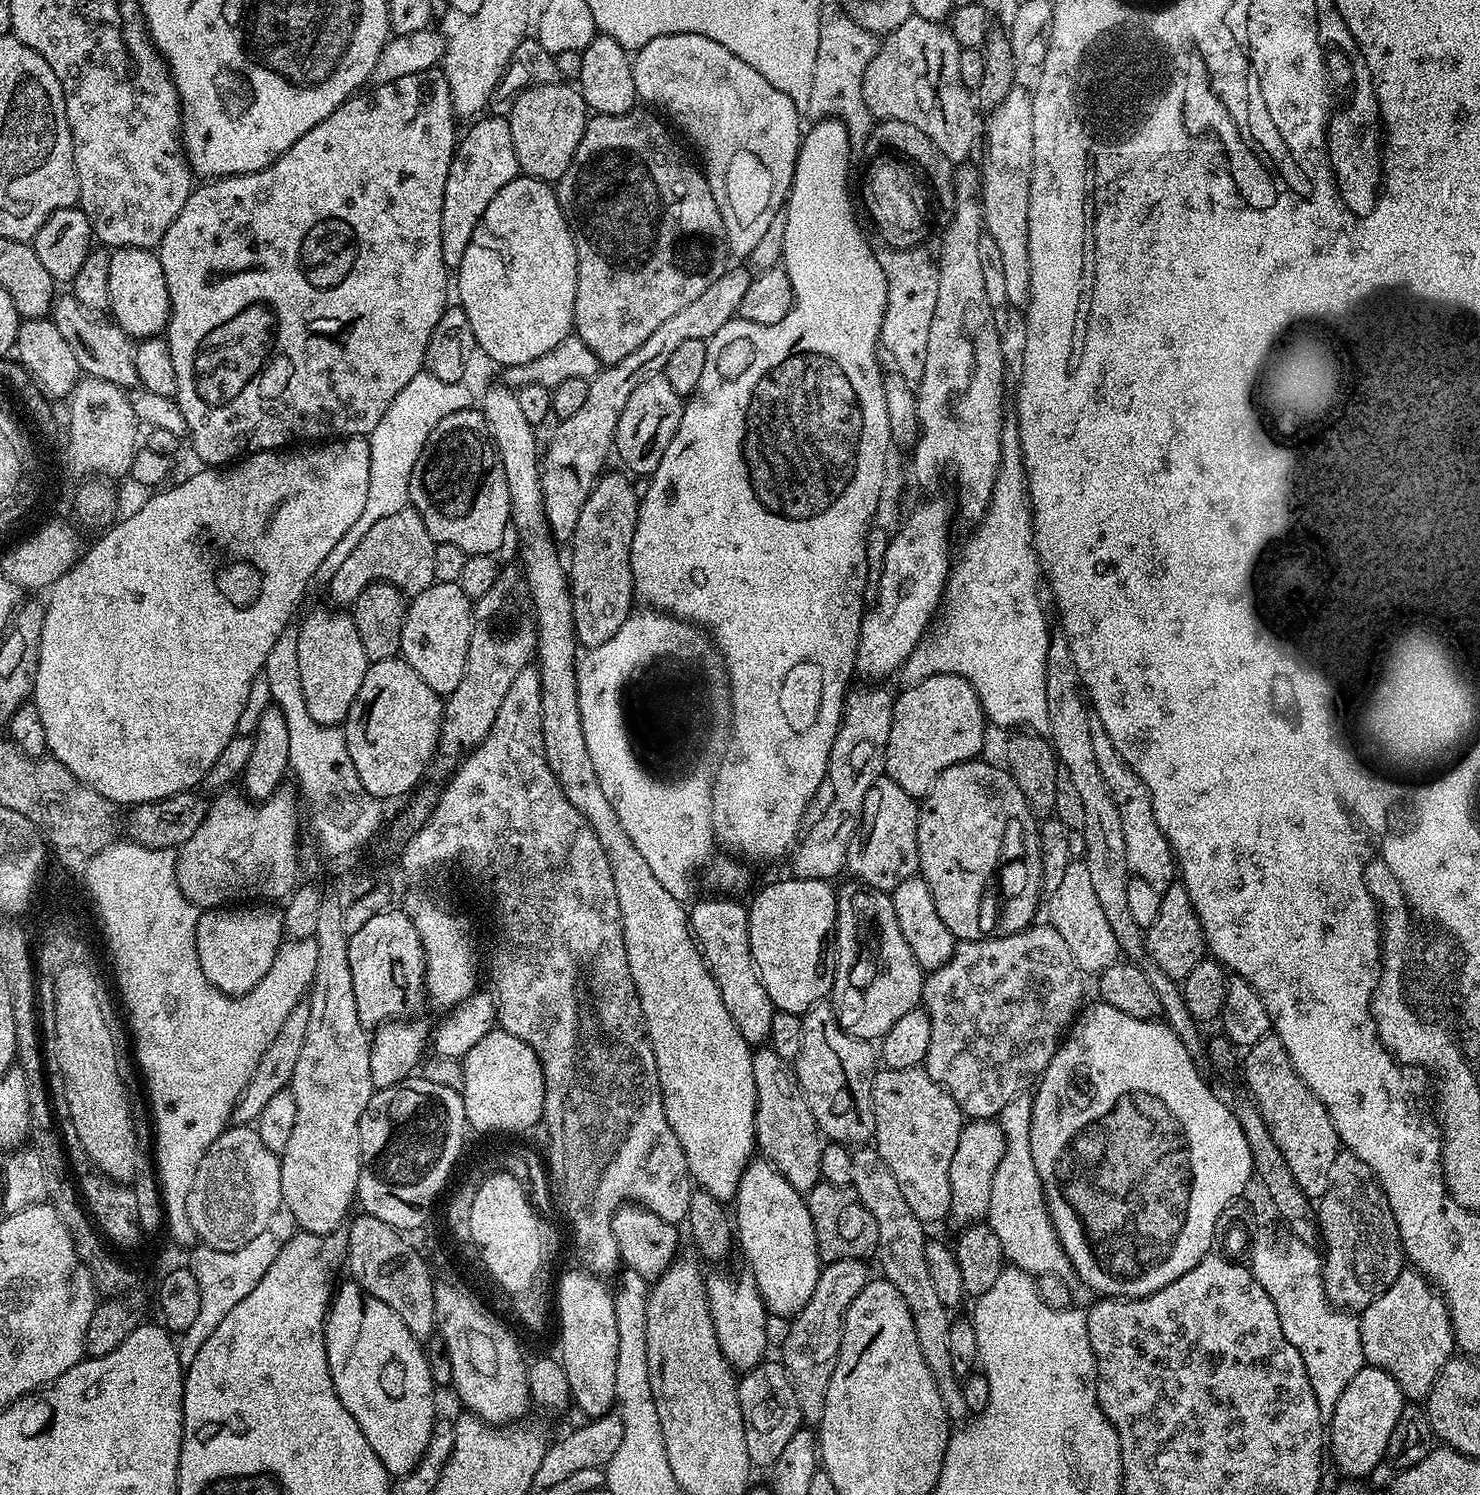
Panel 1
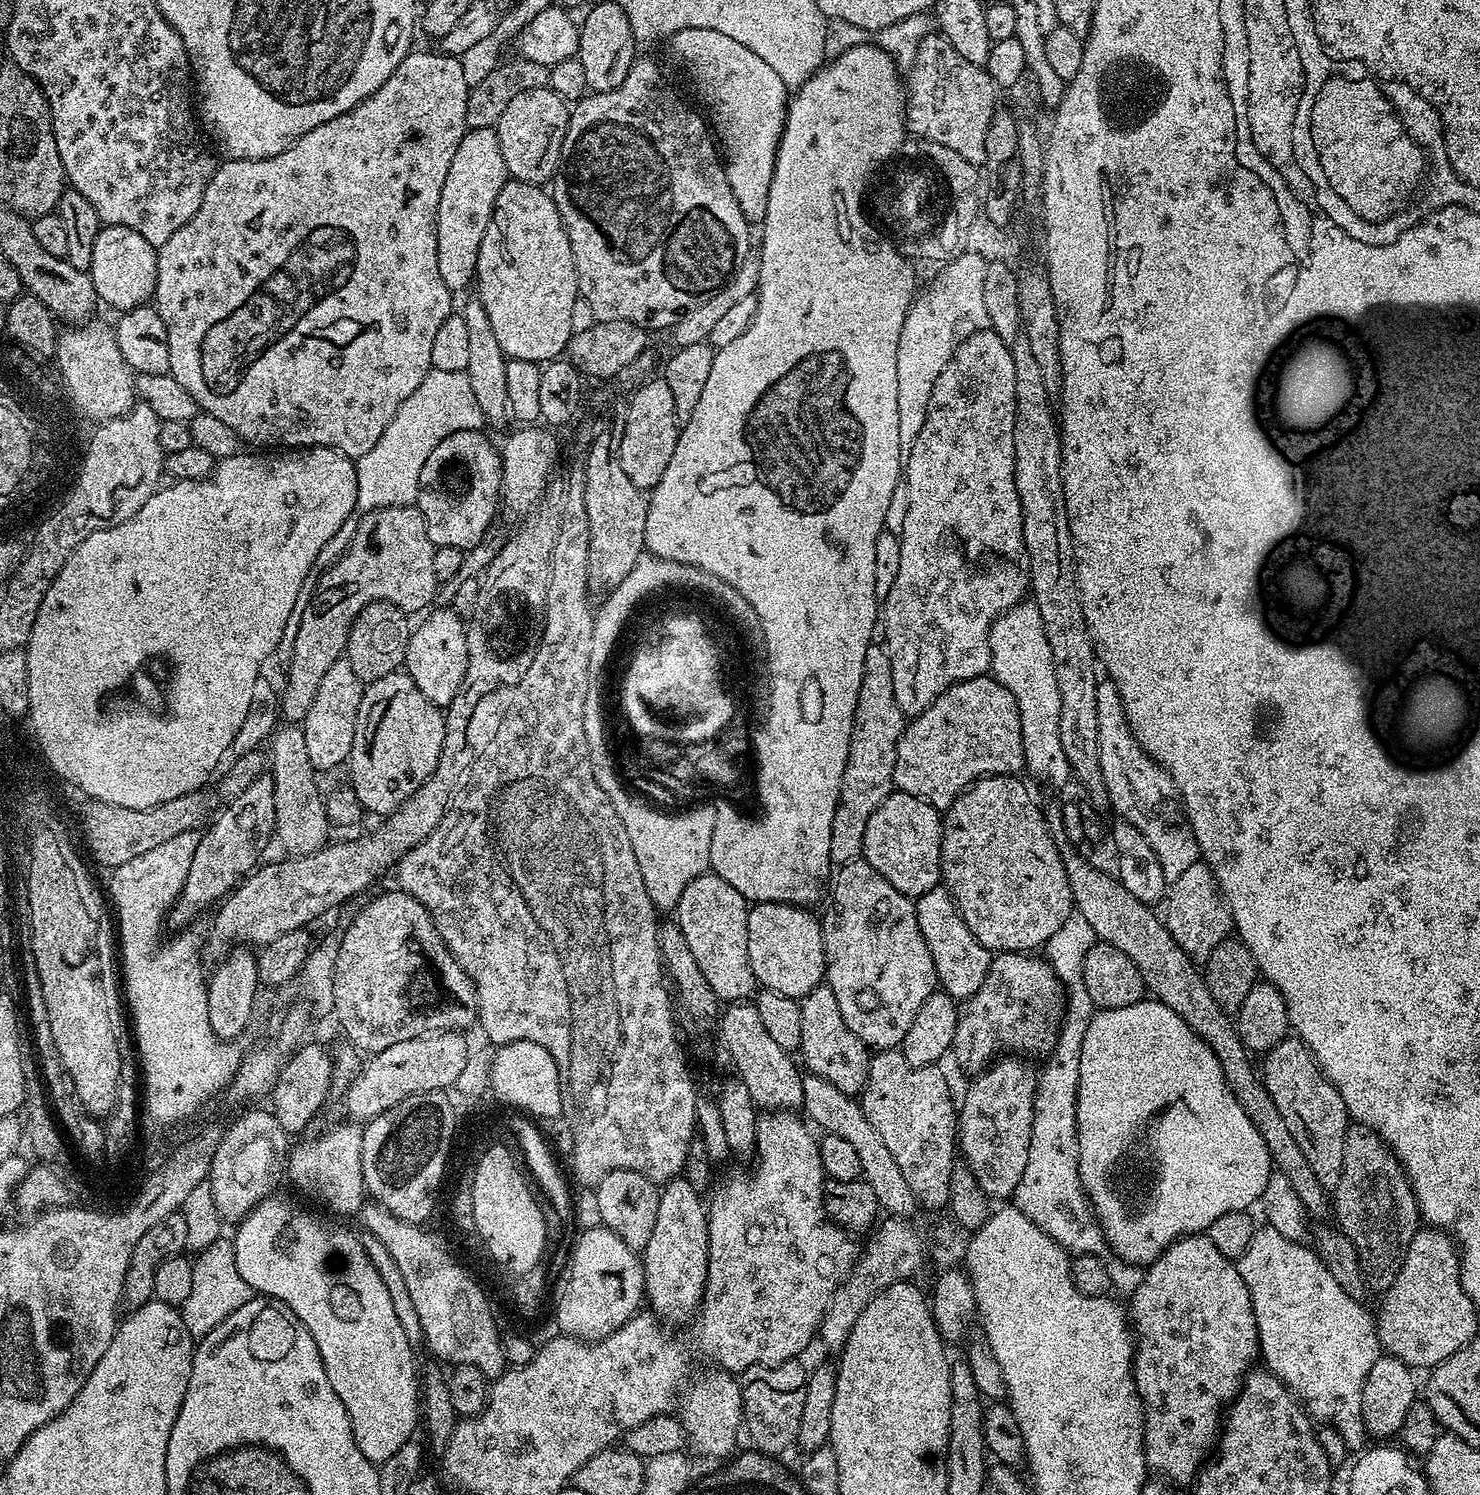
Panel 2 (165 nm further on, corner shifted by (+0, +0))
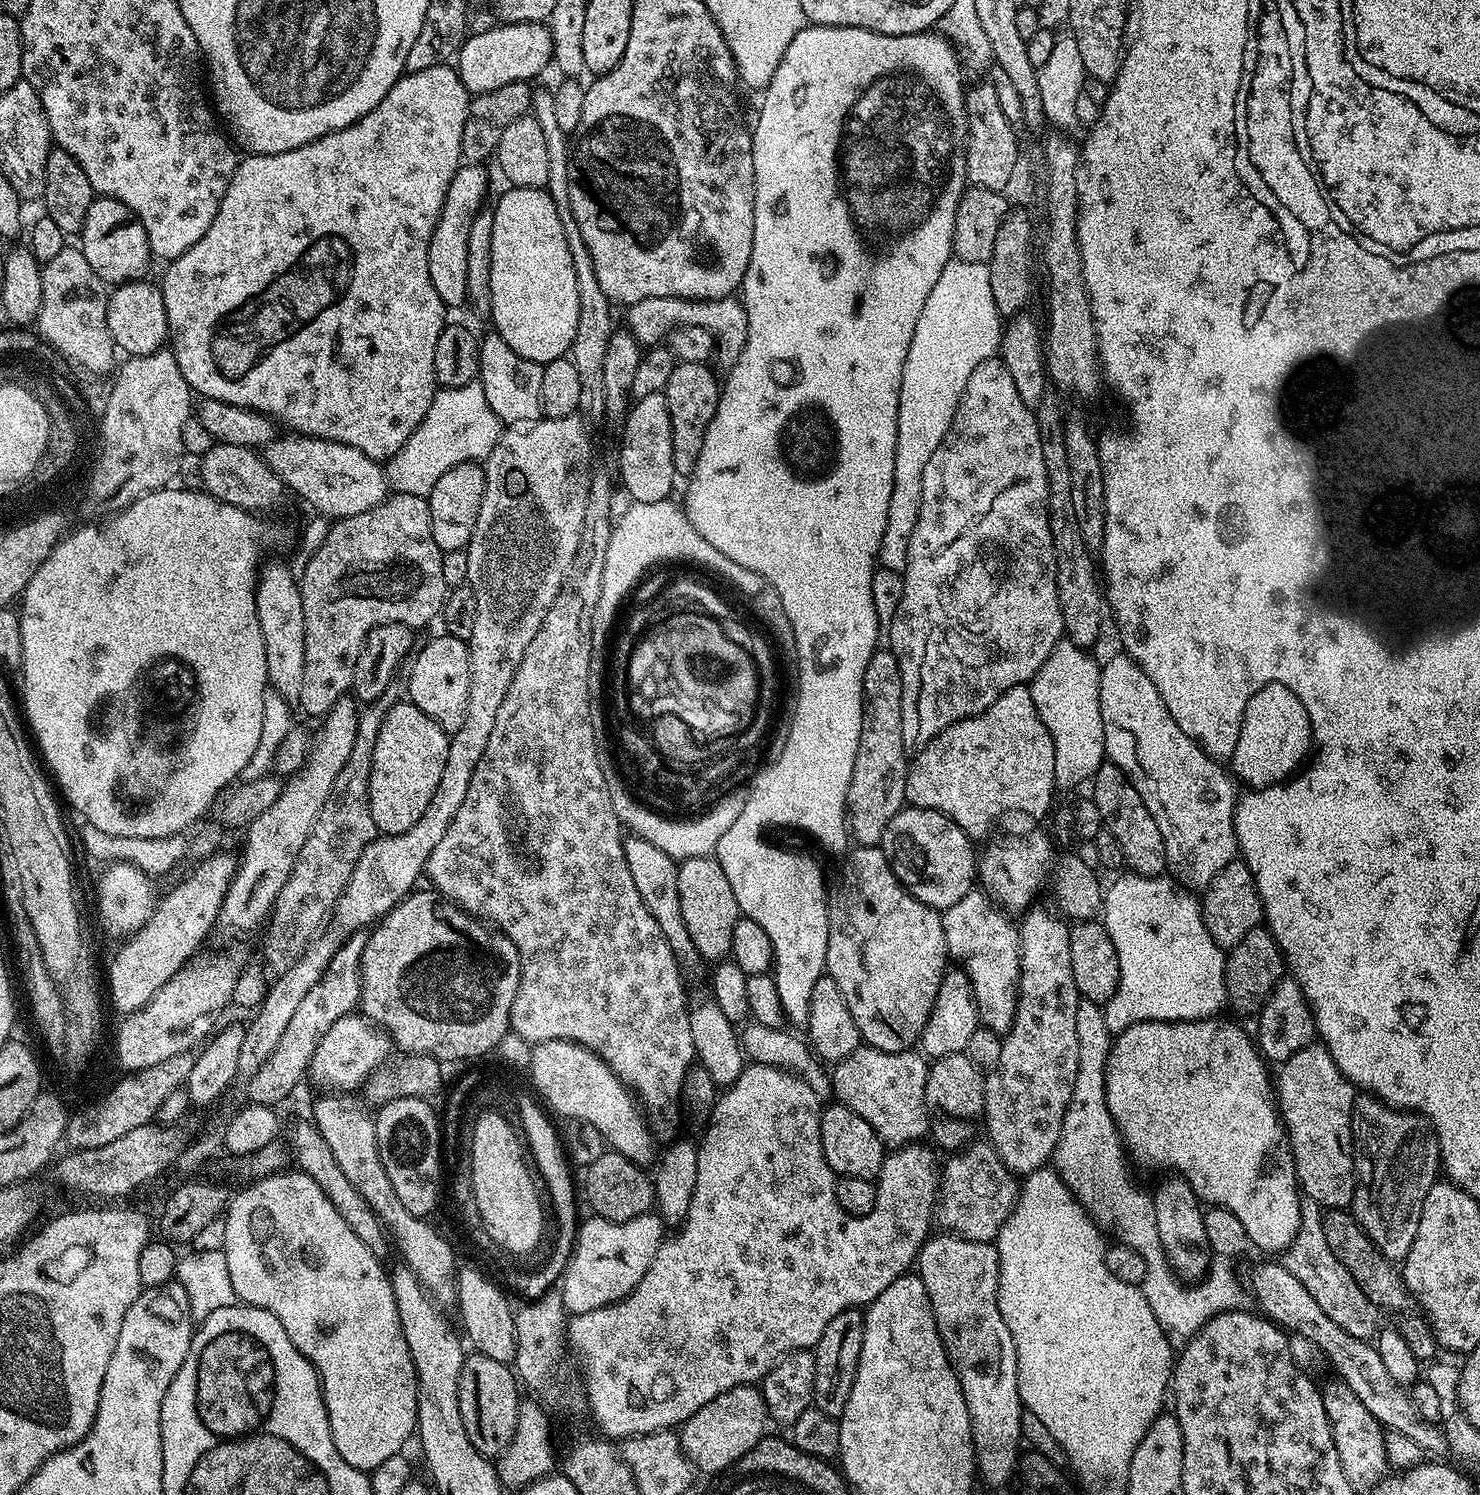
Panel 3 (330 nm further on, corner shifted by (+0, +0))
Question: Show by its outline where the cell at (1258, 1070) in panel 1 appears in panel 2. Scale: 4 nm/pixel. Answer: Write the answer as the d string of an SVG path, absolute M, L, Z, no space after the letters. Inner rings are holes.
M1295 1034L1278 1042L1278 1046L1274 1046L1263 1060L1262 1079L1274 1098L1274 1106L1278 1106L1278 1114L1286 1118L1286 1127L1294 1142L1298 1142L1302 1154L1306 1154L1306 1162L1310 1162L1318 1182L1322 1182L1324 1188L1335 1190L1342 1178L1344 1143L1350 1123L1342 1094L1325 1078L1320 1065L1312 1057L1312 1051Z

